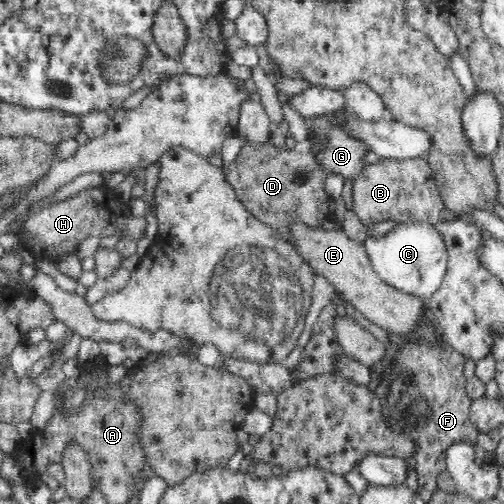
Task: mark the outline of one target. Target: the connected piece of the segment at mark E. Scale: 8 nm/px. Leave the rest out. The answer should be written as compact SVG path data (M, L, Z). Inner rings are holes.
M288 220L284 228L288 231L288 238L292 239L292 246L309 270L322 275L335 289L338 288L367 320L394 335L405 336L413 332L416 320L420 320L424 310L427 310L427 301L385 283L374 270L364 245L352 241L344 231L335 228L326 232L321 226L308 226L299 220Z

